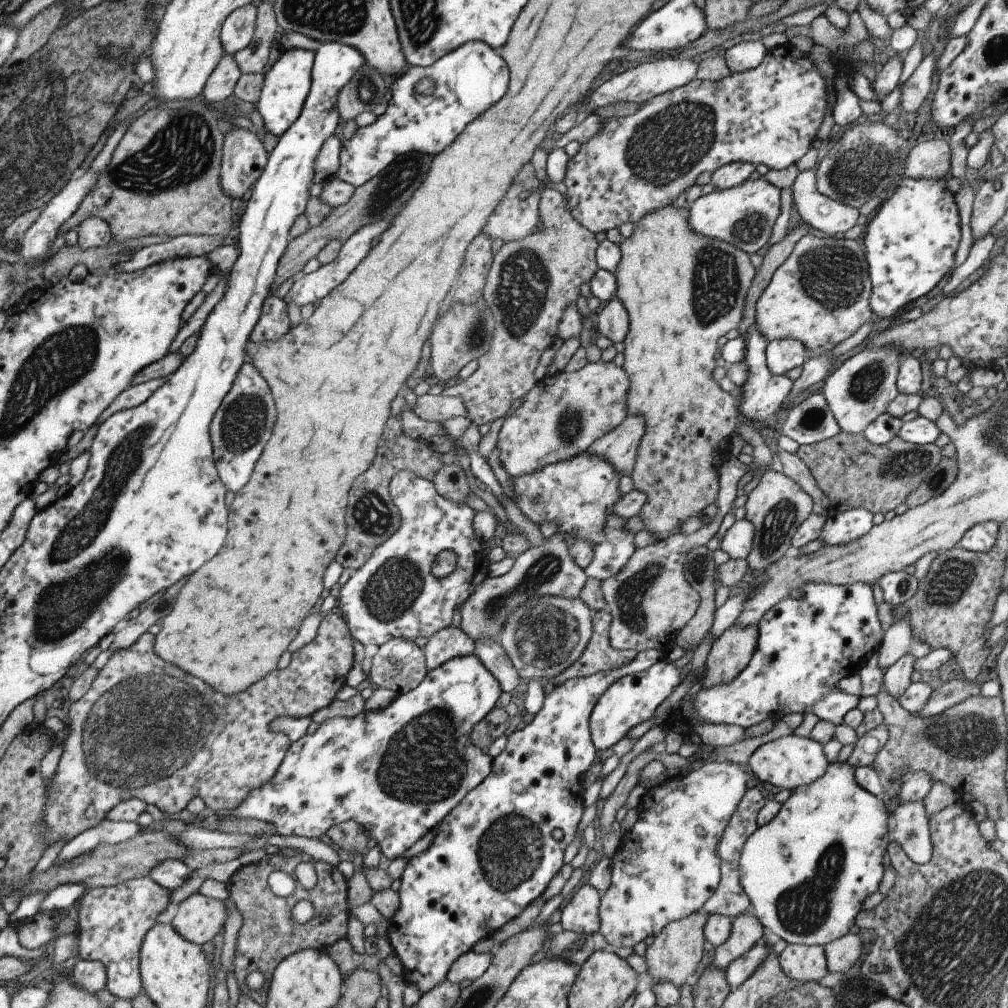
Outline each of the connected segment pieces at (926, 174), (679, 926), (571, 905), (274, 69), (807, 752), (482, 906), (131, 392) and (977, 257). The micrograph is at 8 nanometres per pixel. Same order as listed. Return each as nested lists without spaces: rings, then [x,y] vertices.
[[[931,137],[913,146],[902,166],[902,176],[910,179],[947,177],[947,172],[949,172],[947,141]]]
[[[698,912],[691,913],[685,918],[669,921],[659,934],[654,938],[653,942],[646,946],[644,955],[646,972],[642,975],[641,986],[651,986],[657,983],[668,982],[675,988],[690,983],[693,980],[693,975],[701,956],[703,956],[703,940],[702,933],[703,925],[705,924],[706,916]]]
[[[586,881],[561,910],[557,928],[573,933],[594,933],[599,928],[599,892]]]
[[[303,48],[282,49],[279,58],[270,66],[263,75],[262,87],[256,102],[257,110],[261,118],[260,122],[265,124],[265,128],[279,136],[283,134],[295,122],[300,113],[305,97],[309,92],[311,82],[312,62],[314,52]]]
[[[793,733],[758,746],[749,756],[747,763],[749,770],[761,782],[768,782],[773,788],[790,791],[819,778],[829,764],[822,745],[809,737],[795,736]]]
[[[647,649],[639,651],[627,664],[616,669],[609,669],[602,673],[595,673],[588,677],[570,678],[562,683],[554,683],[553,678],[548,679],[547,683],[542,686],[543,703],[538,712],[530,718],[527,718],[527,725],[507,735],[506,747],[497,756],[492,757],[491,772],[474,788],[467,792],[466,796],[455,805],[442,821],[435,827],[435,834],[431,839],[425,851],[417,853],[409,858],[406,862],[404,870],[399,878],[399,888],[396,890],[398,896],[398,907],[393,913],[389,928],[387,928],[386,938],[393,954],[399,959],[402,967],[403,978],[405,982],[416,987],[420,994],[425,994],[431,990],[436,984],[446,980],[446,974],[453,961],[460,954],[466,953],[470,948],[482,938],[492,936],[498,928],[501,928],[505,922],[515,918],[530,902],[541,896],[549,880],[561,868],[563,863],[563,850],[576,832],[577,823],[581,820],[581,812],[583,809],[581,795],[584,792],[579,777],[582,773],[592,768],[593,758],[595,758],[595,748],[590,739],[588,718],[592,708],[596,705],[597,699],[620,678],[631,675],[632,673],[643,672],[648,667],[653,666],[657,661],[661,660],[661,652]]]
[[[157,377],[156,379],[151,379],[138,385],[128,386],[113,399],[113,402],[109,403],[107,408],[103,409],[103,412],[99,414],[99,418],[87,429],[100,426],[108,416],[111,416],[118,410],[133,408],[145,402],[165,381],[165,377]]]
[[[985,234],[983,238],[979,238],[972,243],[967,258],[955,267],[948,277],[943,289],[941,289],[942,294],[954,290],[963,279],[980,267],[984,259],[989,258],[988,254],[990,254],[994,240],[995,238],[991,234]]]

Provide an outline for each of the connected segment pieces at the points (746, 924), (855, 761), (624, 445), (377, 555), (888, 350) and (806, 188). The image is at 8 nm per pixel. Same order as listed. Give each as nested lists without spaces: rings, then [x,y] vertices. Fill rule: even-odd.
[[[752,910],[734,916],[728,937],[713,950],[714,967],[725,969],[728,962],[743,954],[753,943],[763,939],[764,930]]]
[[[883,723],[871,728],[865,734],[858,737],[852,753],[846,760],[855,767],[867,767],[875,758],[876,753],[888,740],[888,728]]]
[[[629,413],[617,426],[596,438],[586,451],[607,459],[620,476],[630,475],[645,428],[644,418],[639,413]]]
[[[408,470],[399,471],[391,477],[388,491],[397,507],[400,526],[341,586],[337,600],[352,640],[359,641],[363,646],[375,644],[380,647],[397,637],[412,641],[421,636],[429,638],[441,629],[446,629],[450,625],[455,609],[460,608],[459,604],[463,604],[477,586],[486,565],[485,547],[475,536],[472,527],[474,512],[466,504],[446,501],[437,494],[431,481],[421,479]],[[441,550],[454,552],[457,555],[457,564],[451,574],[435,578],[431,574],[430,566],[435,555]]]
[[[897,343],[863,349],[848,360],[845,360],[831,375],[822,381],[821,393],[841,431],[849,434],[861,433],[872,420],[875,420],[882,412],[886,412],[889,402],[898,395],[896,376],[898,375],[900,364],[905,356],[915,354],[917,354],[915,351],[905,352],[905,350],[902,353]]]
[[[815,171],[798,172],[790,188],[795,220],[802,220],[814,228],[818,235],[843,234],[857,222],[857,209],[841,204],[817,192],[814,186]]]

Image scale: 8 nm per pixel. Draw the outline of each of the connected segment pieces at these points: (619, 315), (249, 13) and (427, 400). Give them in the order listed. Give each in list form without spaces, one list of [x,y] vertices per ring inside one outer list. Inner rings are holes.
[[[615,296],[603,303],[593,314],[596,335],[603,335],[613,344],[621,343],[628,331],[628,314],[622,302]]]
[[[244,4],[227,15],[220,28],[220,43],[225,53],[232,55],[251,42],[254,33],[256,7]]]
[[[423,395],[417,397],[413,410],[425,422],[446,421],[456,416],[466,416],[467,411],[460,398],[447,397],[445,395]]]

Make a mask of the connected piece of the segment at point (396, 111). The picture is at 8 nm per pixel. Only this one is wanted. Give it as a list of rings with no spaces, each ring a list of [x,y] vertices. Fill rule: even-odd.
[[[469,41],[429,66],[411,66],[405,73],[401,72],[394,77],[388,90],[391,98],[385,111],[373,123],[357,127],[348,140],[341,139],[335,176],[351,186],[361,186],[403,153],[414,150],[431,157],[441,153],[473,118],[499,102],[499,94],[507,90],[507,66],[486,42]],[[425,77],[433,80],[435,91],[423,98],[415,93],[413,86]]]

